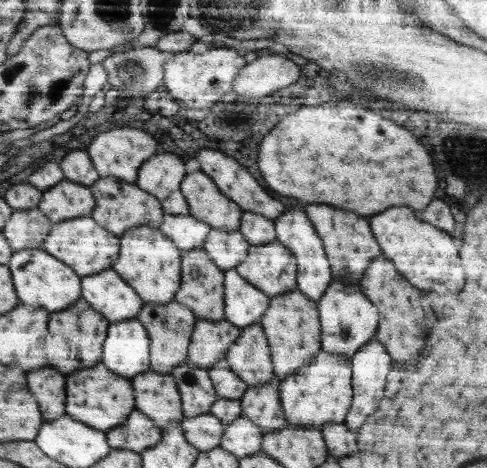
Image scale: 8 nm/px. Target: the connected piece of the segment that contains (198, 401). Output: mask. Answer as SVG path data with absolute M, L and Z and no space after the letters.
M186 360L183 364L176 366L171 374L179 389L183 415L193 418L209 413L219 395L213 386L208 369L193 366Z

